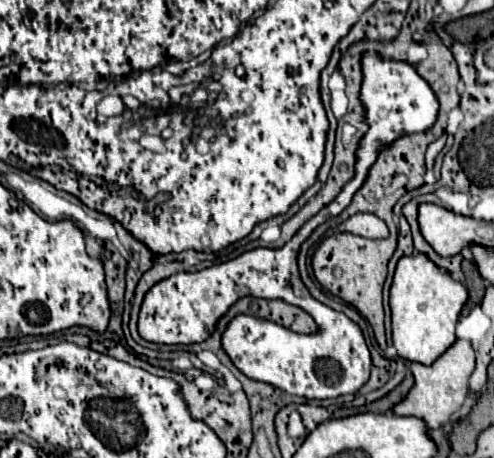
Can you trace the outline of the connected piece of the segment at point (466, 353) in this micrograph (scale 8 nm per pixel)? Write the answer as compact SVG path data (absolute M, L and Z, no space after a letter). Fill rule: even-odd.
M456 340L432 366L416 364L416 362L406 362L406 366L414 374L414 388L410 394L394 406L394 412L398 416L416 416L428 422L430 428L442 428L444 424L452 422L452 414L456 414L468 394L468 378L476 368L476 358L474 350L468 340Z

